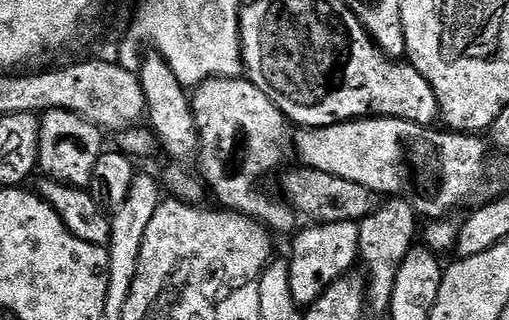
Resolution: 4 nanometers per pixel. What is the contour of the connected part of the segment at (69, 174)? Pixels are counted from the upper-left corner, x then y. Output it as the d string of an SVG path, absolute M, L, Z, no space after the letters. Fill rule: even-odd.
M54 109L45 111L40 120L40 161L39 170L56 183L65 183L71 187L91 188L94 167L98 165L98 157L106 150L105 132L95 127L90 121L78 117L69 111Z

